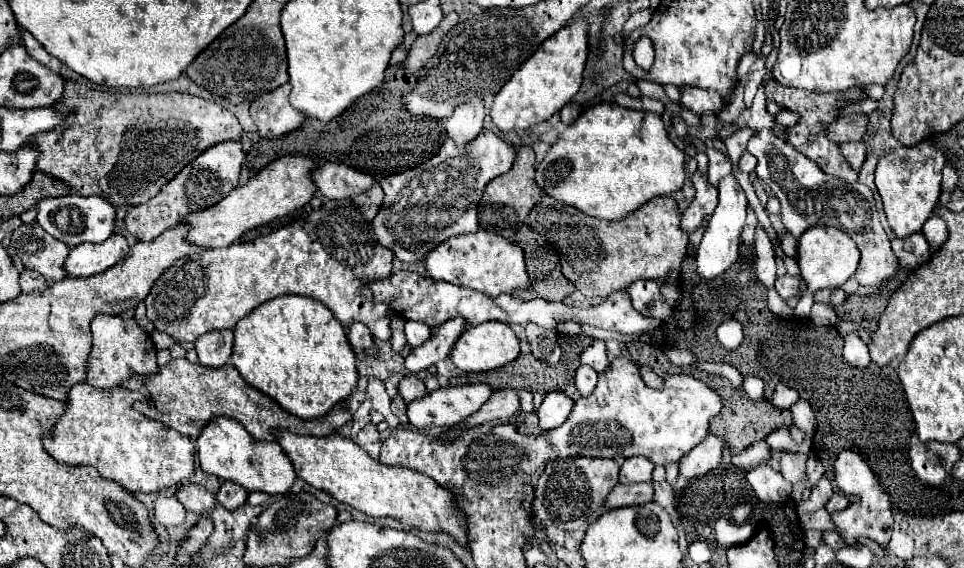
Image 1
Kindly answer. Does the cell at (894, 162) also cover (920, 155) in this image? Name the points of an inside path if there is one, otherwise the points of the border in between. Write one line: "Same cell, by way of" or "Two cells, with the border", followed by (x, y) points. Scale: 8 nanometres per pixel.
Same cell, by way of (906, 163)

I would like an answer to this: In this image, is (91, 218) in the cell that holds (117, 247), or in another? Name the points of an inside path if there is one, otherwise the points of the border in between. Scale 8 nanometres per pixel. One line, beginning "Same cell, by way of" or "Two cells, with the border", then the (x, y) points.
Two cells, with the border (69, 248), (87, 242), (103, 243), (104, 241), (106, 241), (106, 239), (109, 239), (110, 235), (113, 233)

